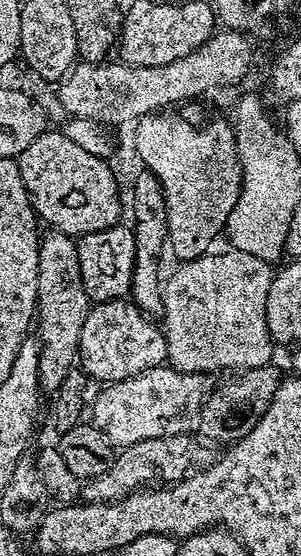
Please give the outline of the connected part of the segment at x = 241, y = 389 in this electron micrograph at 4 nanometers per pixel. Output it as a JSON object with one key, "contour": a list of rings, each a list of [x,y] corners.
{"contour":[[[270,365],[256,367],[250,371],[242,370],[238,374],[241,375],[238,379],[223,384],[218,391],[216,388],[215,393],[210,394],[209,398],[205,400],[205,407],[201,410],[200,438],[213,445],[218,445],[217,443],[232,445],[247,433],[251,433],[251,429],[255,429],[255,425],[261,420],[263,413],[267,413],[267,405],[271,405],[281,384],[282,372],[277,372],[275,368],[276,366]]]}

